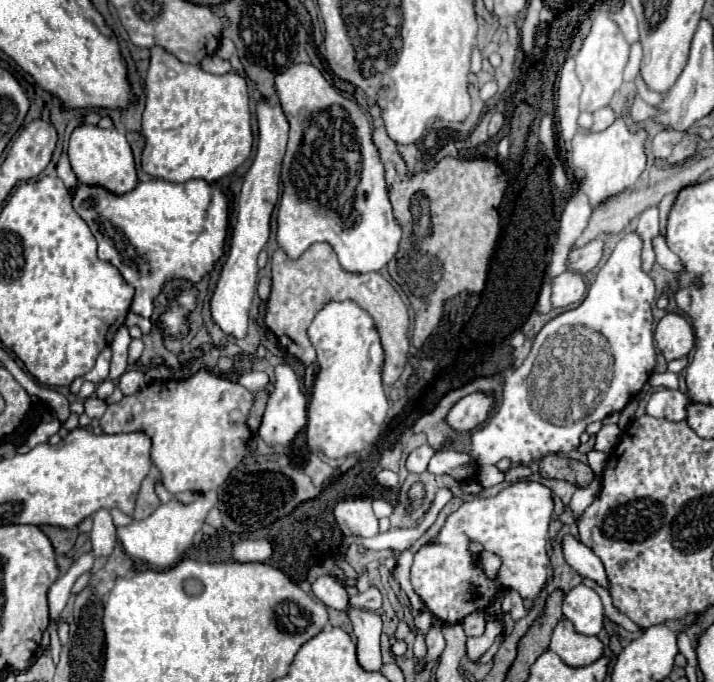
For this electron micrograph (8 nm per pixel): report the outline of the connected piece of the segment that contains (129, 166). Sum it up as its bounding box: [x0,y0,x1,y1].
[68,125,136,193]

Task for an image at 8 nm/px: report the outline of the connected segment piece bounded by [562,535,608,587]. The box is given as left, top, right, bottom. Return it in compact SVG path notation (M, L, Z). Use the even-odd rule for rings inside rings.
M572 535L562 537L562 553L564 553L566 563L574 571L578 571L582 577L588 577L588 579L596 581L598 585L608 587L606 569L604 569L602 561L586 545L582 545L576 537L572 537Z

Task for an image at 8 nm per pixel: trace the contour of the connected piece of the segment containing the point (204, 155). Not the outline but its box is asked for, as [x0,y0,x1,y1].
[142,47,252,183]

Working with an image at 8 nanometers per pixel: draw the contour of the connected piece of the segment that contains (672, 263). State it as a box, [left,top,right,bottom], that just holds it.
[652,233,682,273]

